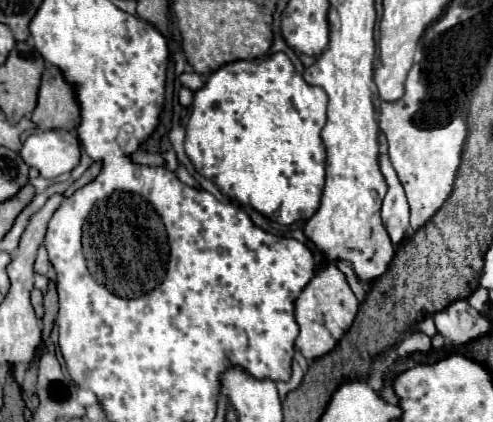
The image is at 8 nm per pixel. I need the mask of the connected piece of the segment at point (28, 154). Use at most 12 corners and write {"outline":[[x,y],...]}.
{"outline":[[37,130],[21,148],[27,166],[57,178],[79,166],[69,130]]}

